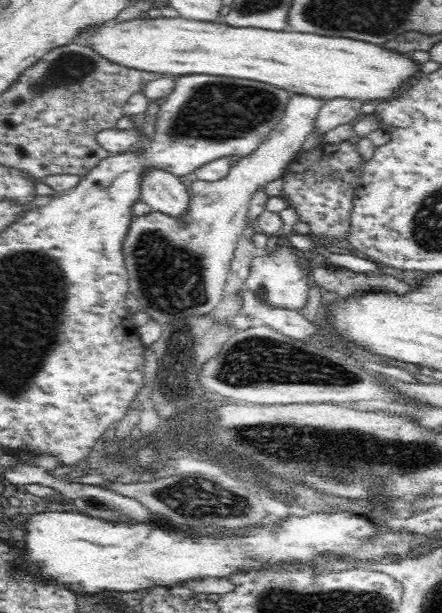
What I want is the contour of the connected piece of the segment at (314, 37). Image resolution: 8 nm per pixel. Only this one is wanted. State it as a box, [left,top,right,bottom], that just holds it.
[73,16,419,108]

